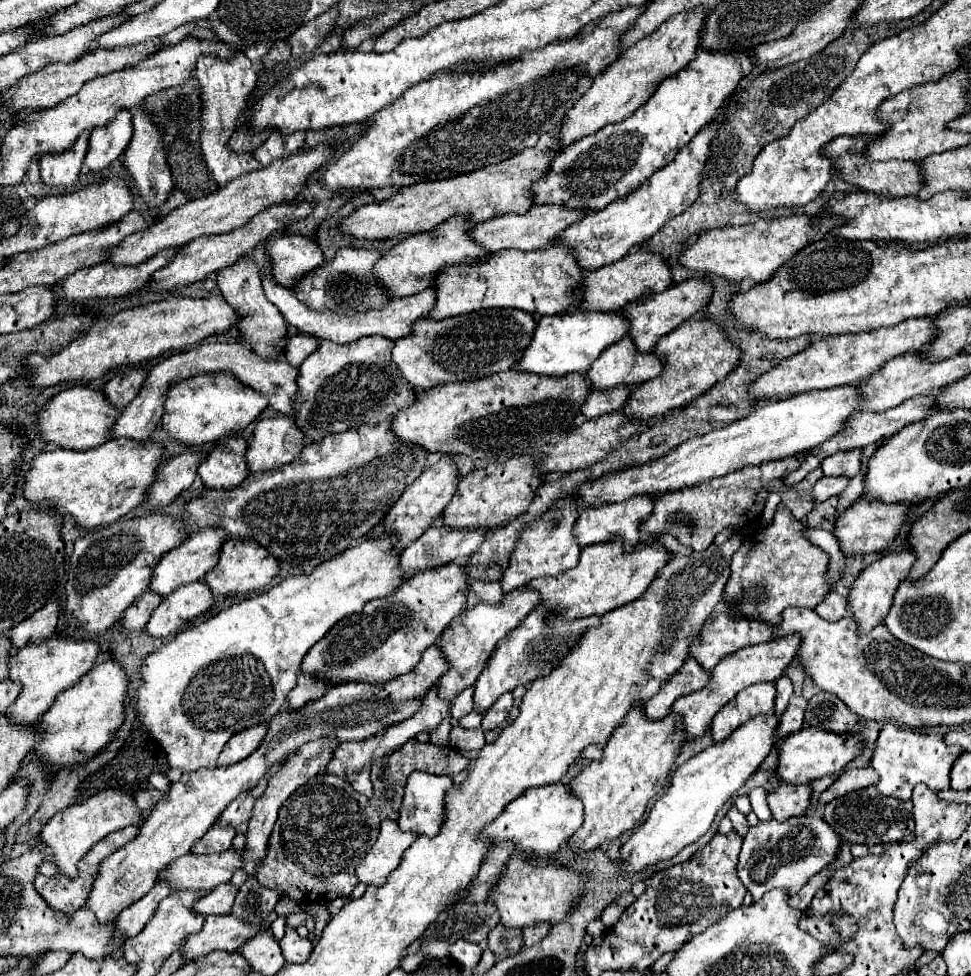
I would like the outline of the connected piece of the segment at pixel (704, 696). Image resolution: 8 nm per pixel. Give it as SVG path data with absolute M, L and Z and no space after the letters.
M784 636L784 640L770 640L766 644L758 644L758 646L748 646L742 648L726 658L722 658L714 670L710 670L710 682L696 692L690 692L686 696L680 696L672 708L670 714L678 714L682 716L682 730L686 732L686 738L700 738L704 736L706 728L710 728L714 714L724 708L740 690L758 684L758 682L774 682L782 676L782 670L790 664L790 660L796 656L798 652L798 644L800 644L800 636Z

